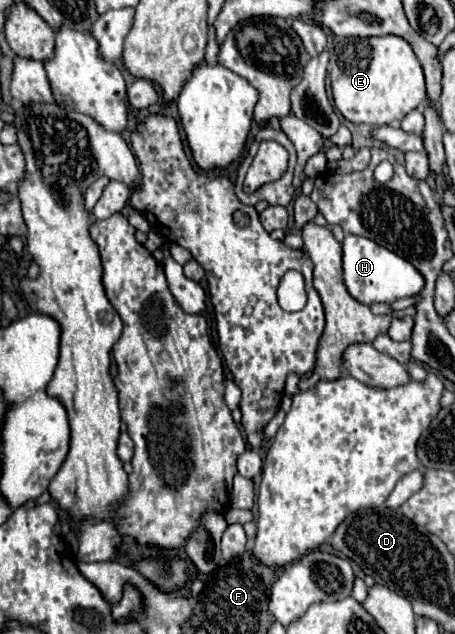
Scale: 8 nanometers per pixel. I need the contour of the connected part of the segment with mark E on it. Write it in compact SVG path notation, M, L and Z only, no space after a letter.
M398 36L338 38L330 58L330 80L336 108L354 124L396 124L426 100L422 66L410 44Z

